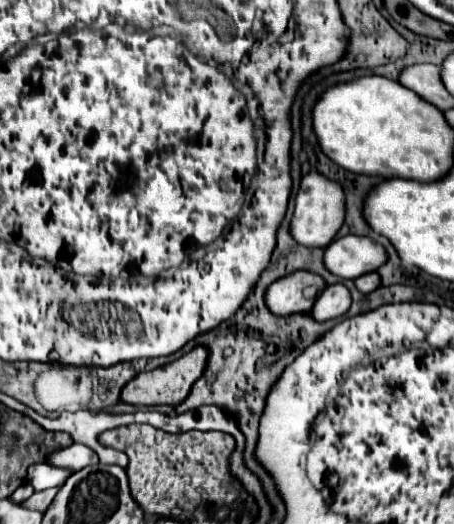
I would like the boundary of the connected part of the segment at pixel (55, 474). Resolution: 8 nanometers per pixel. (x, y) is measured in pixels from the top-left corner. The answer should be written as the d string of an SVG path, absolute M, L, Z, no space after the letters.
M35 463L27 471L27 479L35 487L35 491L41 491L47 487L61 487L71 473L73 473L71 469L55 467L49 463Z

